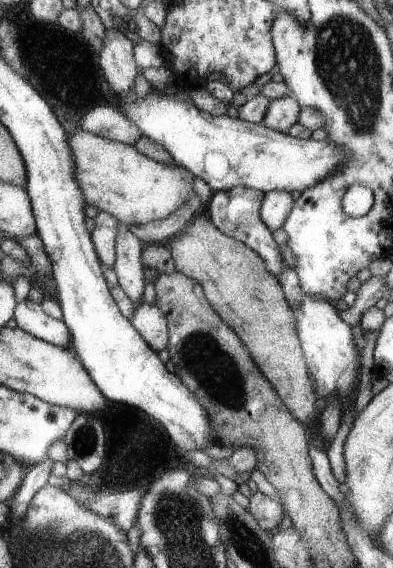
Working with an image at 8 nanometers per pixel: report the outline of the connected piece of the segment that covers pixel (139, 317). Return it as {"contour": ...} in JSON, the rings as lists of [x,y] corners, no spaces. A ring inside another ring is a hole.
{"contour":[[[146,303],[140,305],[130,322],[156,353],[170,345],[170,324],[155,305]]]}

